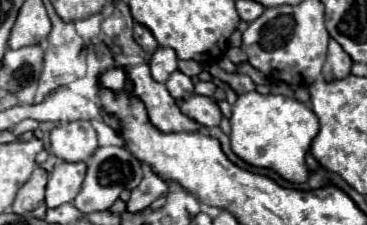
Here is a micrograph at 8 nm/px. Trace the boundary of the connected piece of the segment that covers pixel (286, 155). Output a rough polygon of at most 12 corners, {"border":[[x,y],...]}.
{"border":[[248,92],[234,102],[232,150],[294,184],[320,128],[308,104]]}

